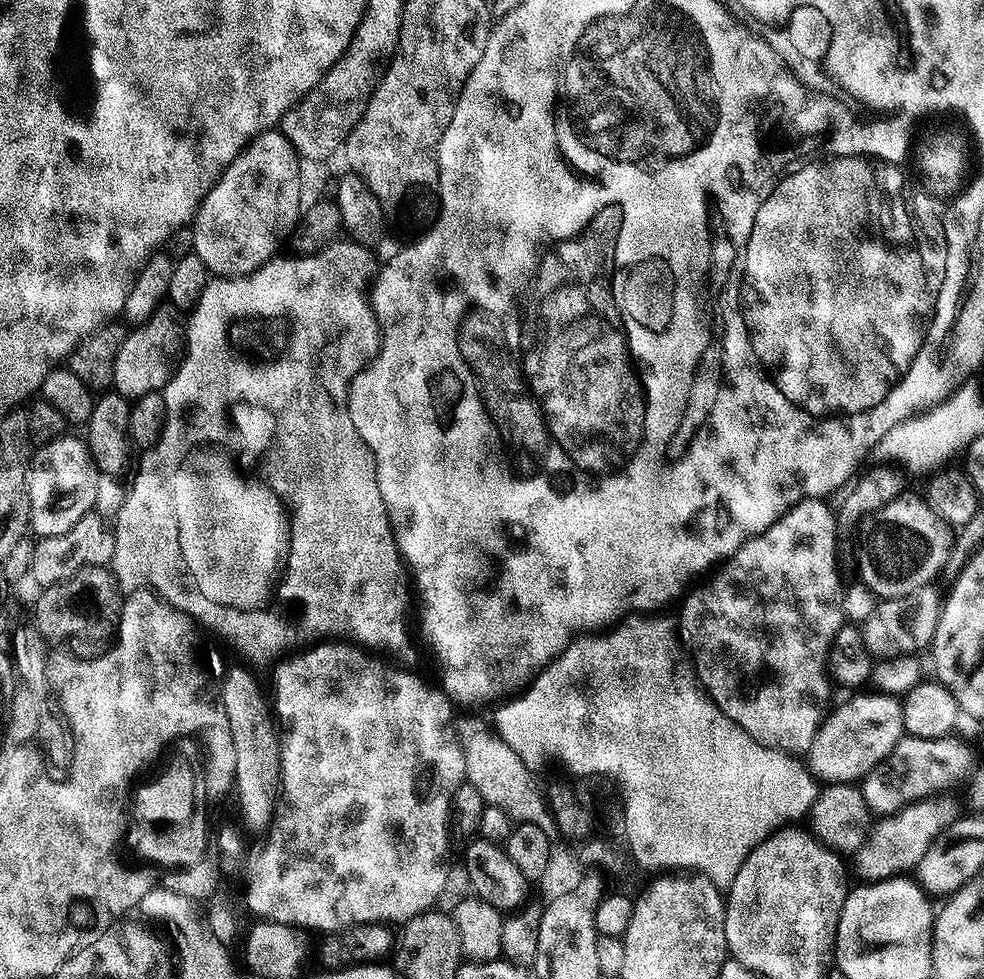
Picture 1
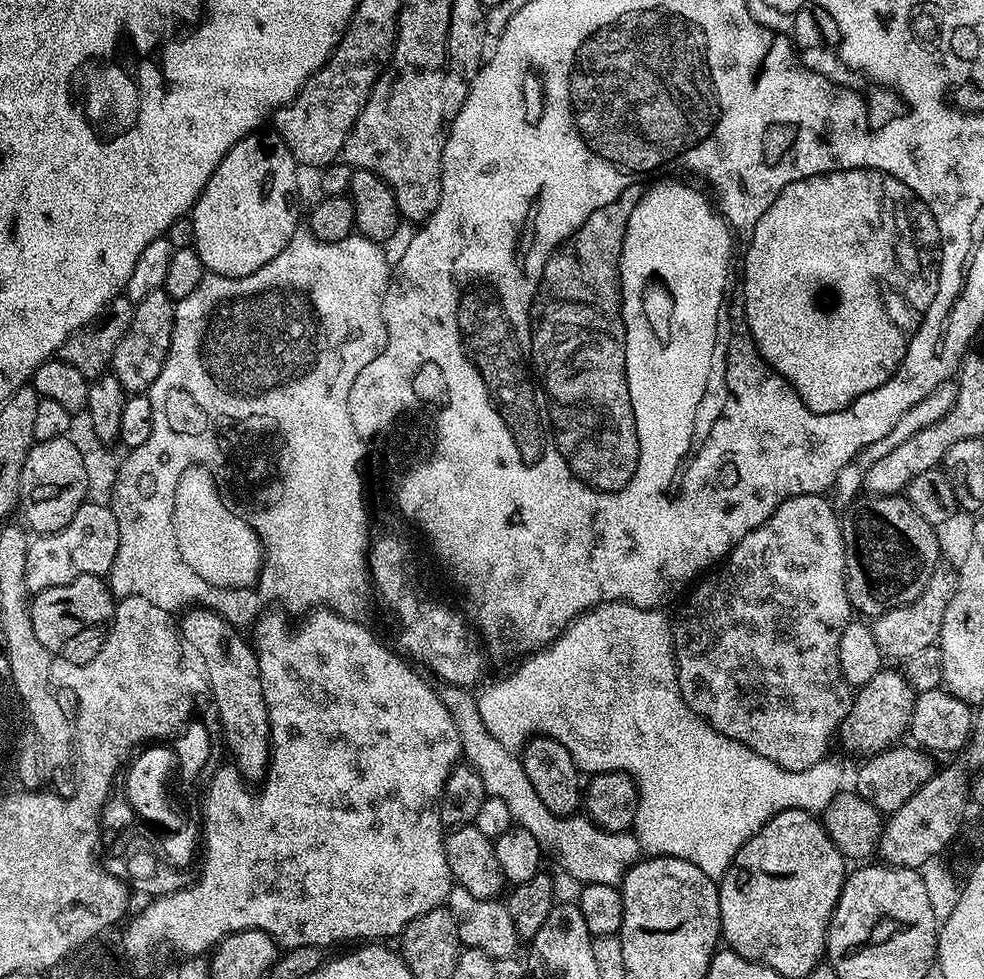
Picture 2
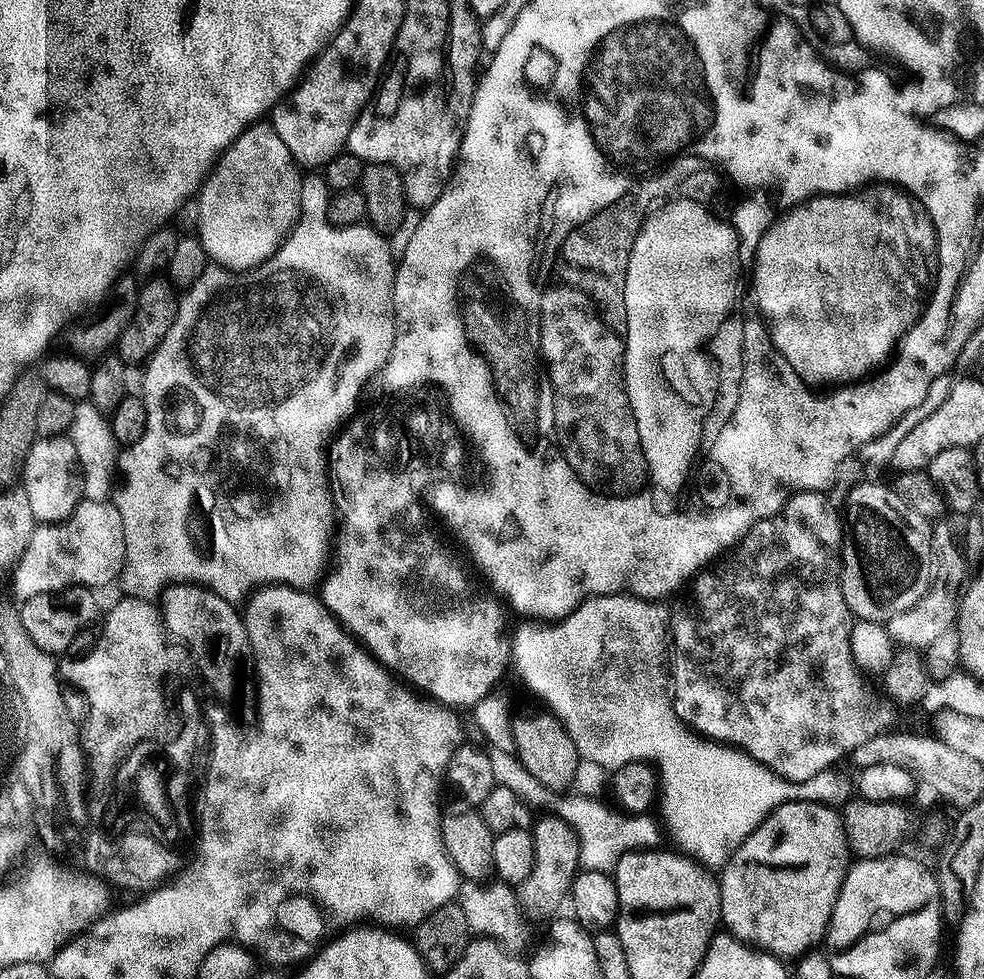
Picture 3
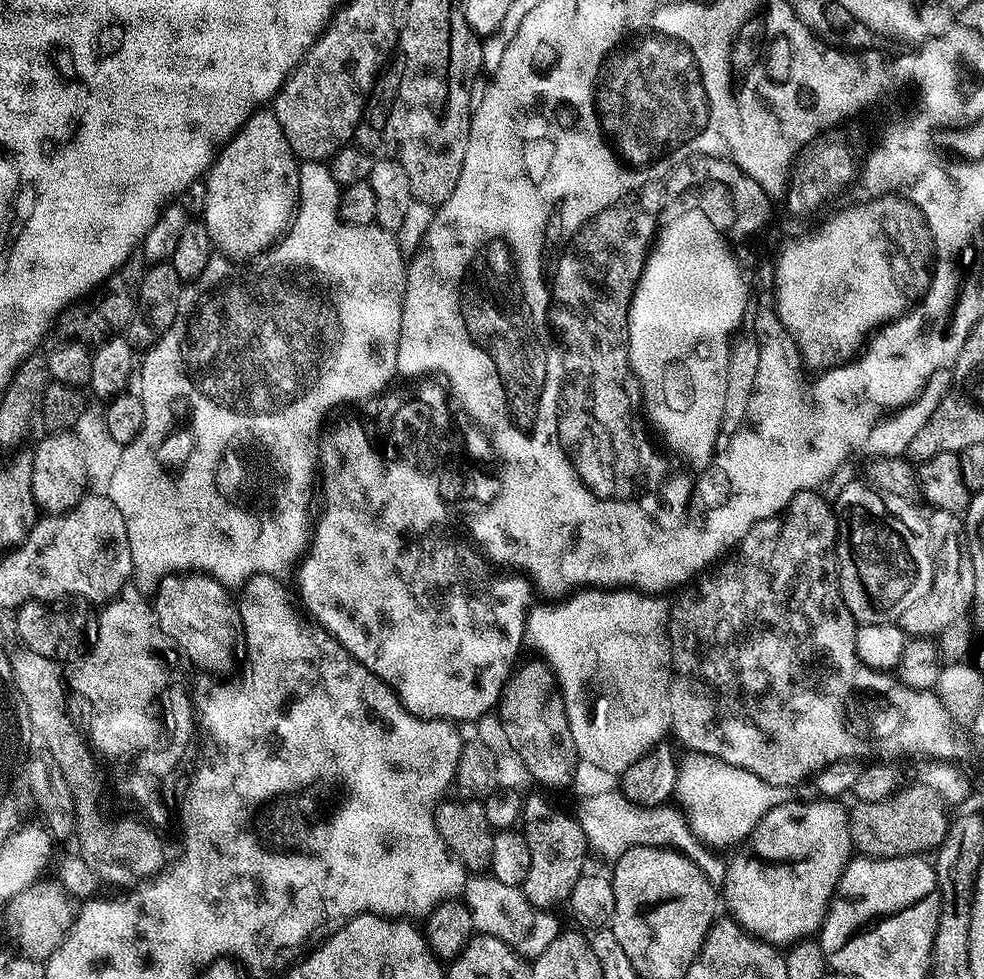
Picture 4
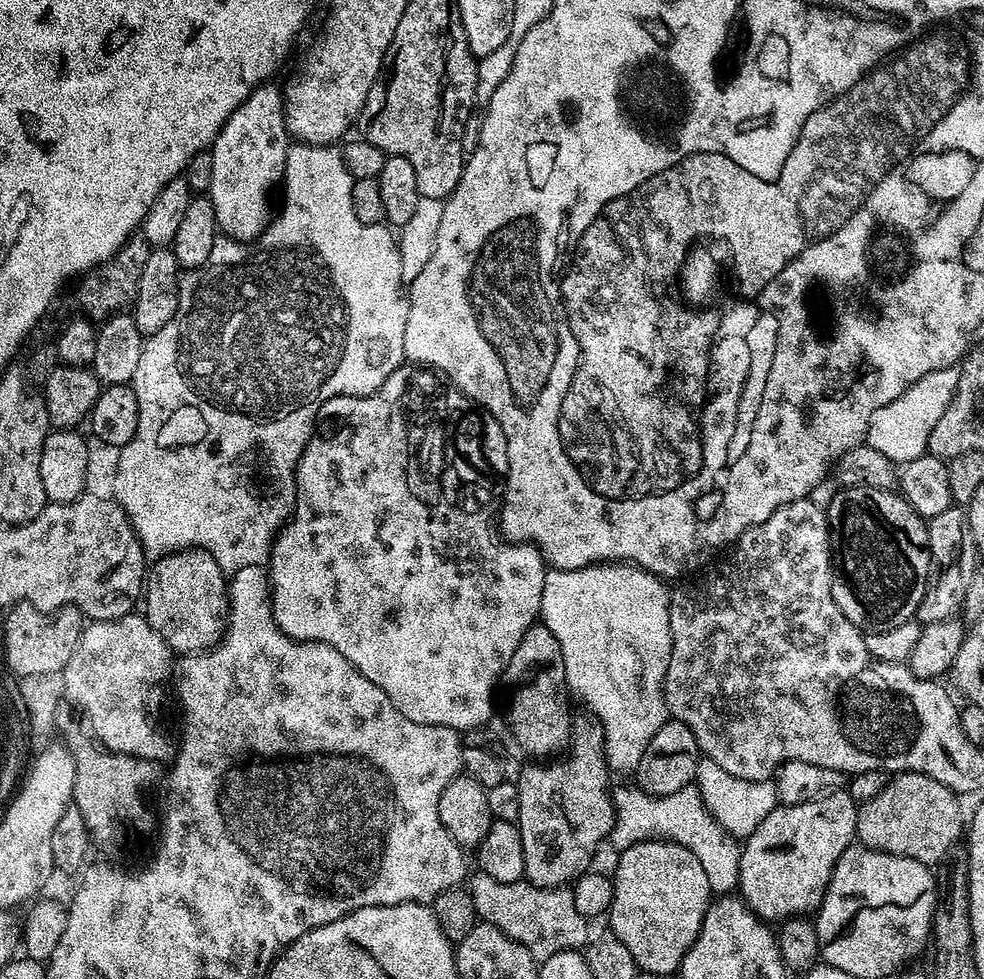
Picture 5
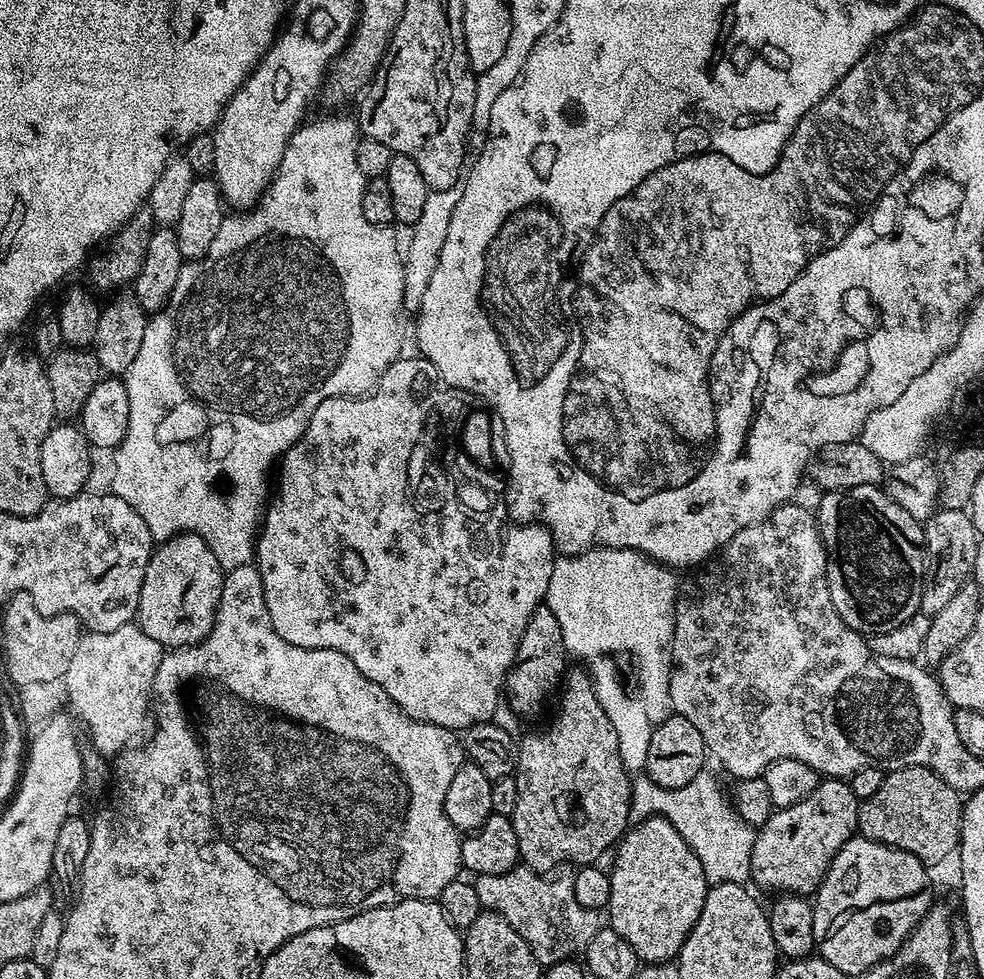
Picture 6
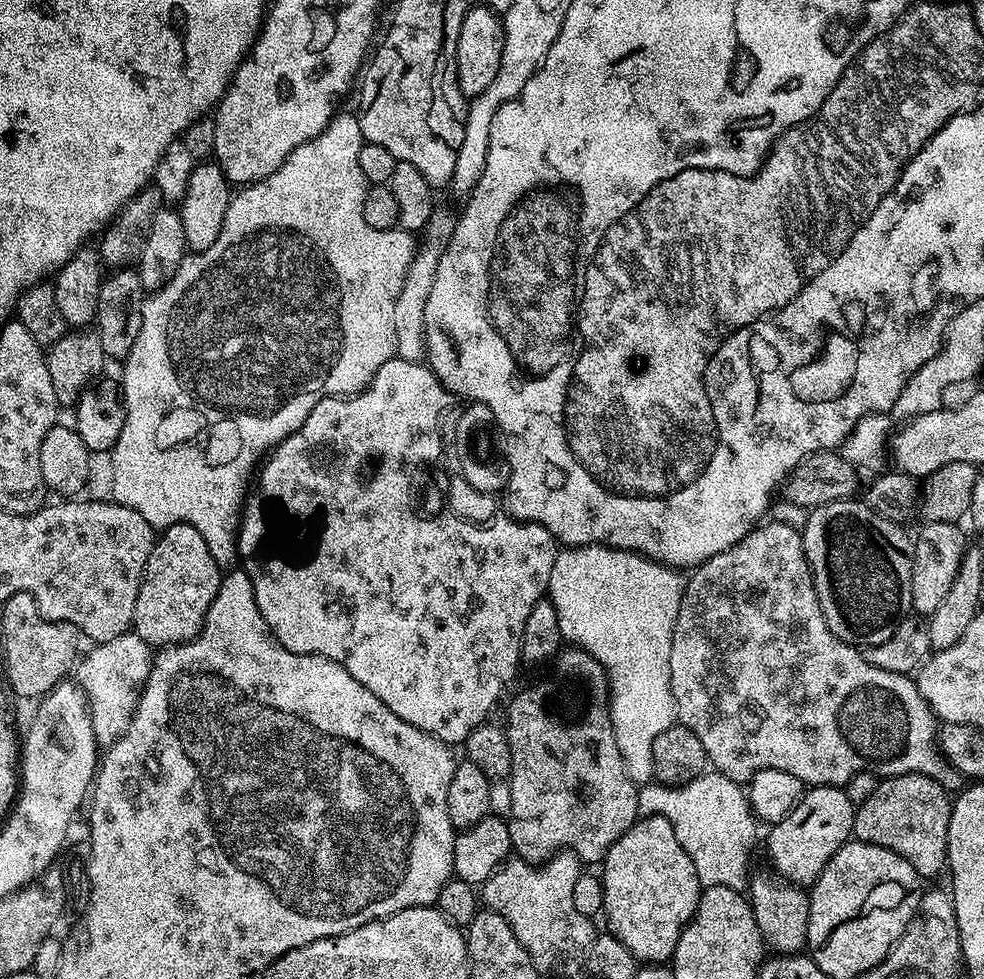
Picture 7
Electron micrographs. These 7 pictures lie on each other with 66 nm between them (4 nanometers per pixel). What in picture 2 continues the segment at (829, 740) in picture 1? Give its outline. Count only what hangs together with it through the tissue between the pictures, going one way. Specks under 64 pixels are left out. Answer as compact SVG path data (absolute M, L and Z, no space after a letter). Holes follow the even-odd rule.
M892 666L881 667L878 674L874 674L874 678L870 678L870 682L859 685L858 691L855 693L852 709L847 718L842 722L838 733L839 743L844 743L844 748L848 752L857 752L860 758L875 756L876 753L884 751L885 748L893 747L897 743L896 740L900 735L909 731L909 724L912 721L912 714L916 706L917 691L909 684L903 671L888 668Z

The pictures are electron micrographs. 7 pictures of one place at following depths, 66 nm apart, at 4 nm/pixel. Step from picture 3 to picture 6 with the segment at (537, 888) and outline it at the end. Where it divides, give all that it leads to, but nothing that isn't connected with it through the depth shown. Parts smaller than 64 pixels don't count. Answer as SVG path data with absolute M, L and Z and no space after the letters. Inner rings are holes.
M569 671L562 680L562 691L560 705L556 708L556 713L552 716L552 721L545 726L541 732L532 732L529 736L524 736L520 740L520 749L514 752L514 779L516 782L516 800L514 810L510 817L514 826L514 834L518 838L518 850L523 867L532 869L537 874L548 874L551 868L556 868L559 864L576 864L575 866L592 866L604 851L611 849L623 837L630 827L630 805L632 803L632 786L629 773L624 771L624 763L618 750L618 738L610 726L610 718L606 718L606 710L596 697L596 691L592 689L592 680L587 671Z

